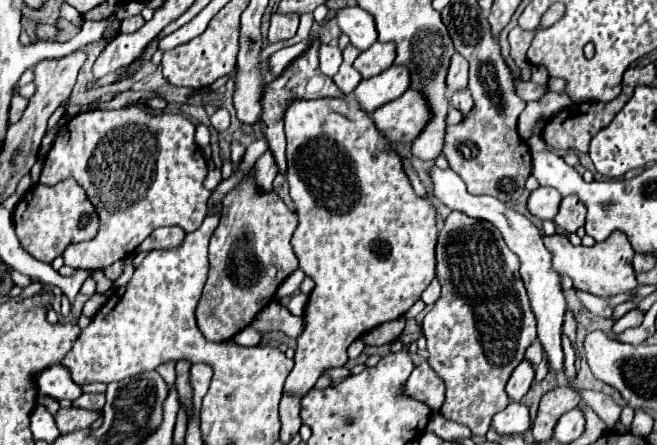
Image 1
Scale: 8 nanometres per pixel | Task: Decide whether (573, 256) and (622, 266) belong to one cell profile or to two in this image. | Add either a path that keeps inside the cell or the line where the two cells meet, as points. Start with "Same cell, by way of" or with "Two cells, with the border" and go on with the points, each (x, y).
Same cell, by way of (586, 272), (619, 276)

